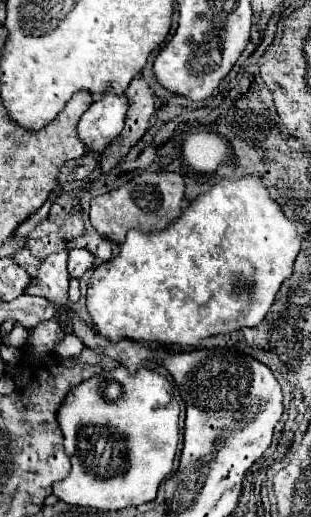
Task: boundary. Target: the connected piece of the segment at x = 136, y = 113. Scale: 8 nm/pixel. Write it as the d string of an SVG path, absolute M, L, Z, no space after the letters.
M142 75L132 79L132 83L126 89L126 97L130 99L130 115L126 117L124 131L116 137L114 143L110 143L110 147L104 149L100 159L102 171L112 169L130 151L130 147L142 139L146 129L150 127L152 115L156 113L154 91L142 79Z

